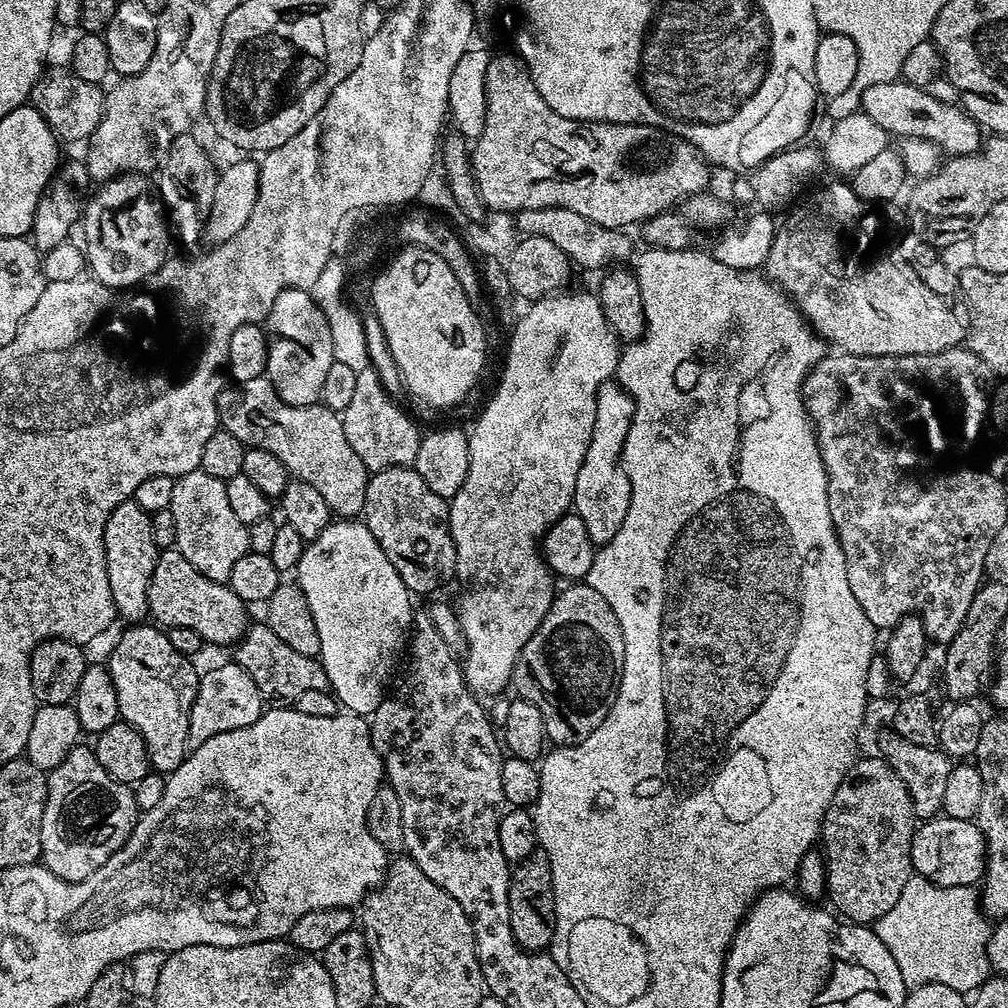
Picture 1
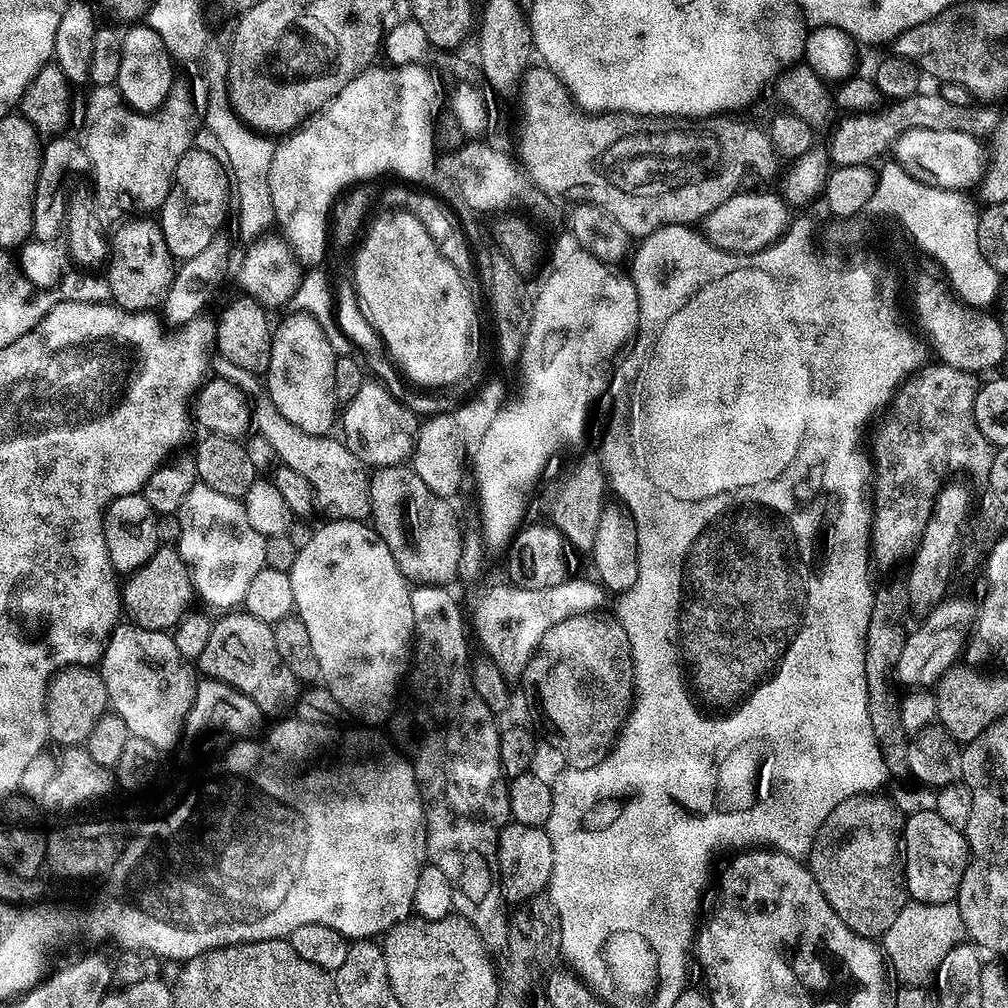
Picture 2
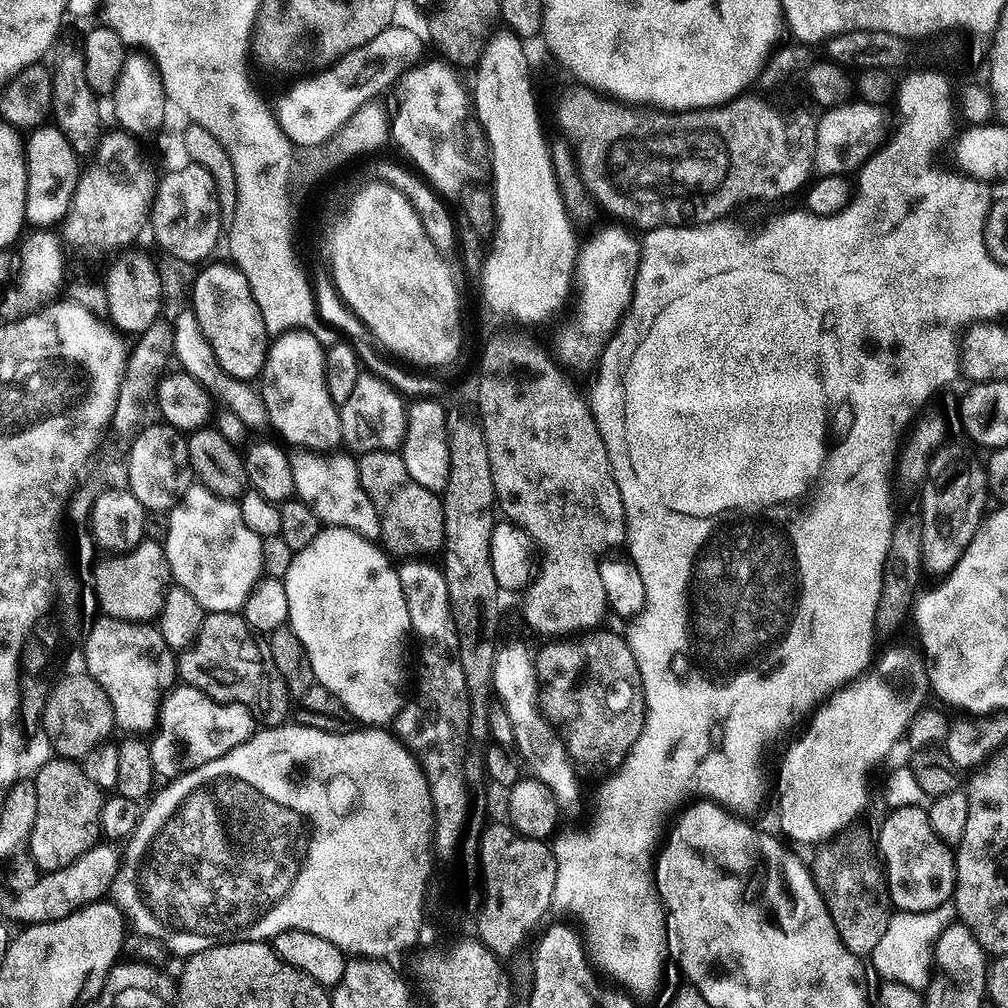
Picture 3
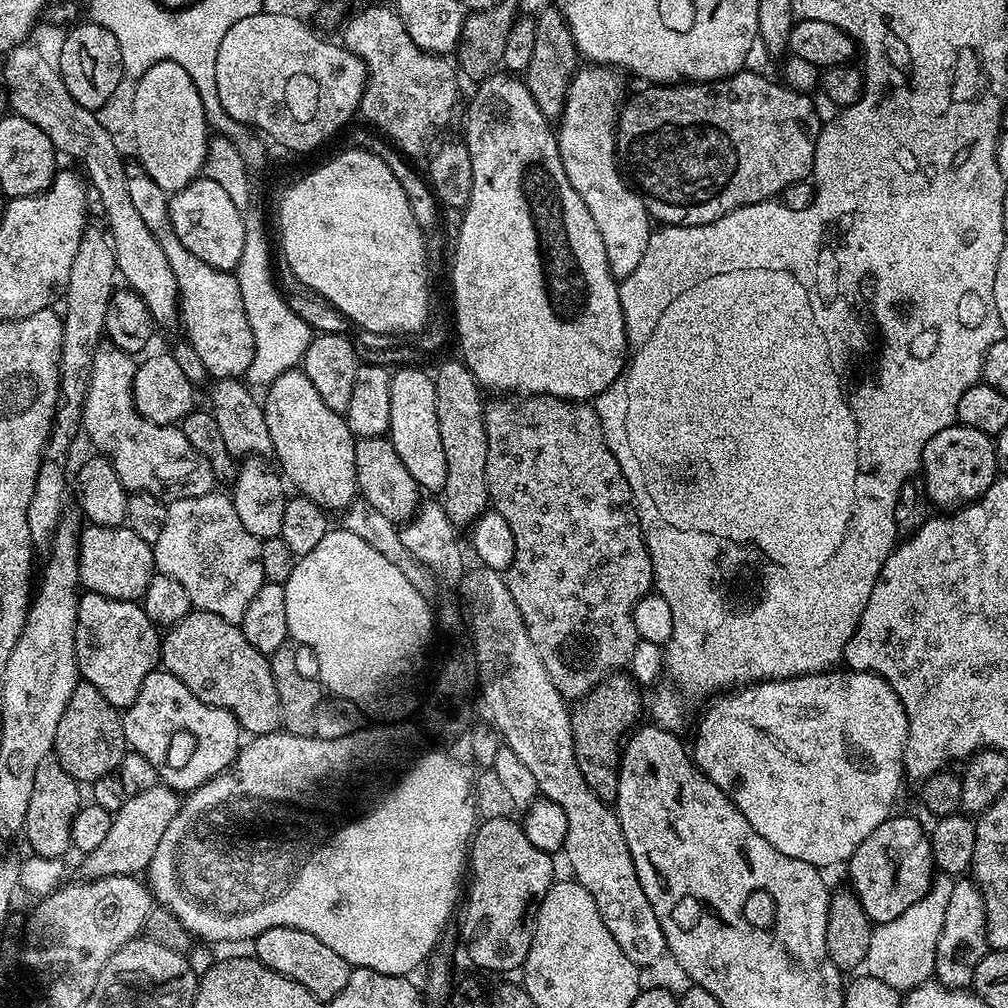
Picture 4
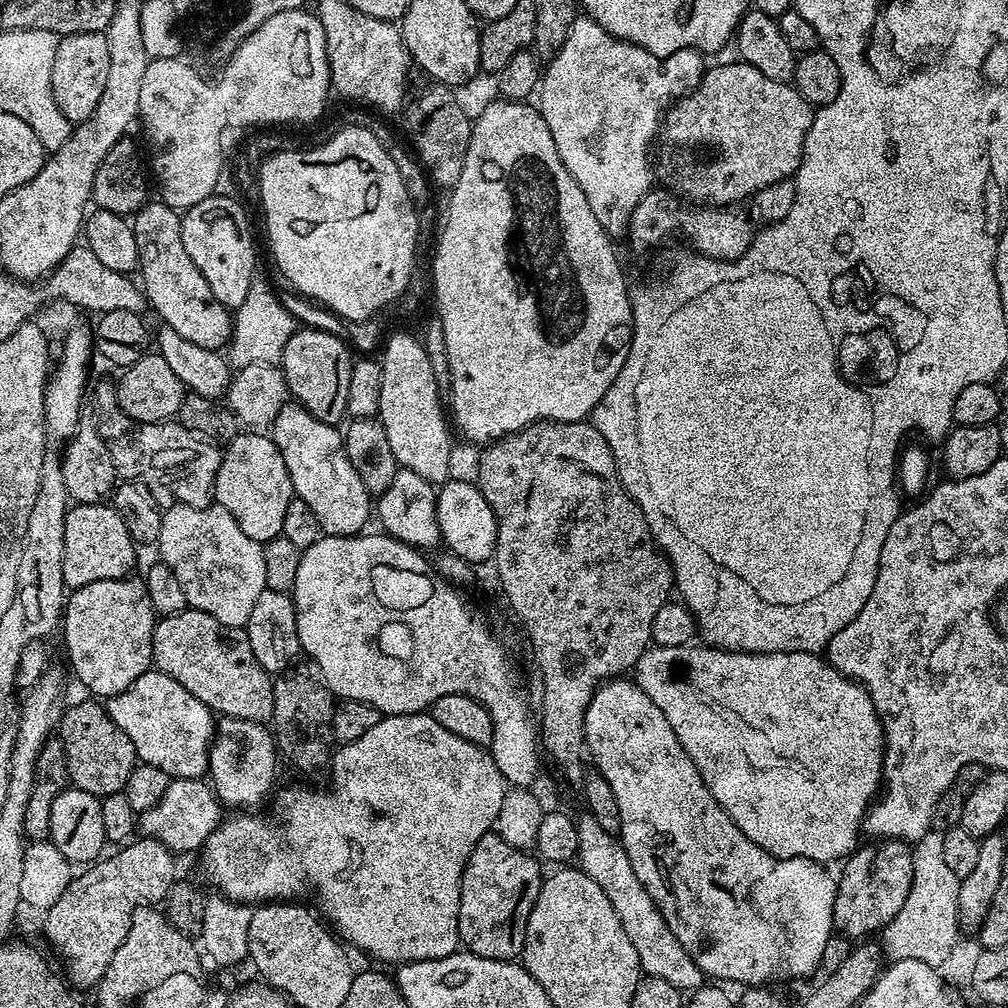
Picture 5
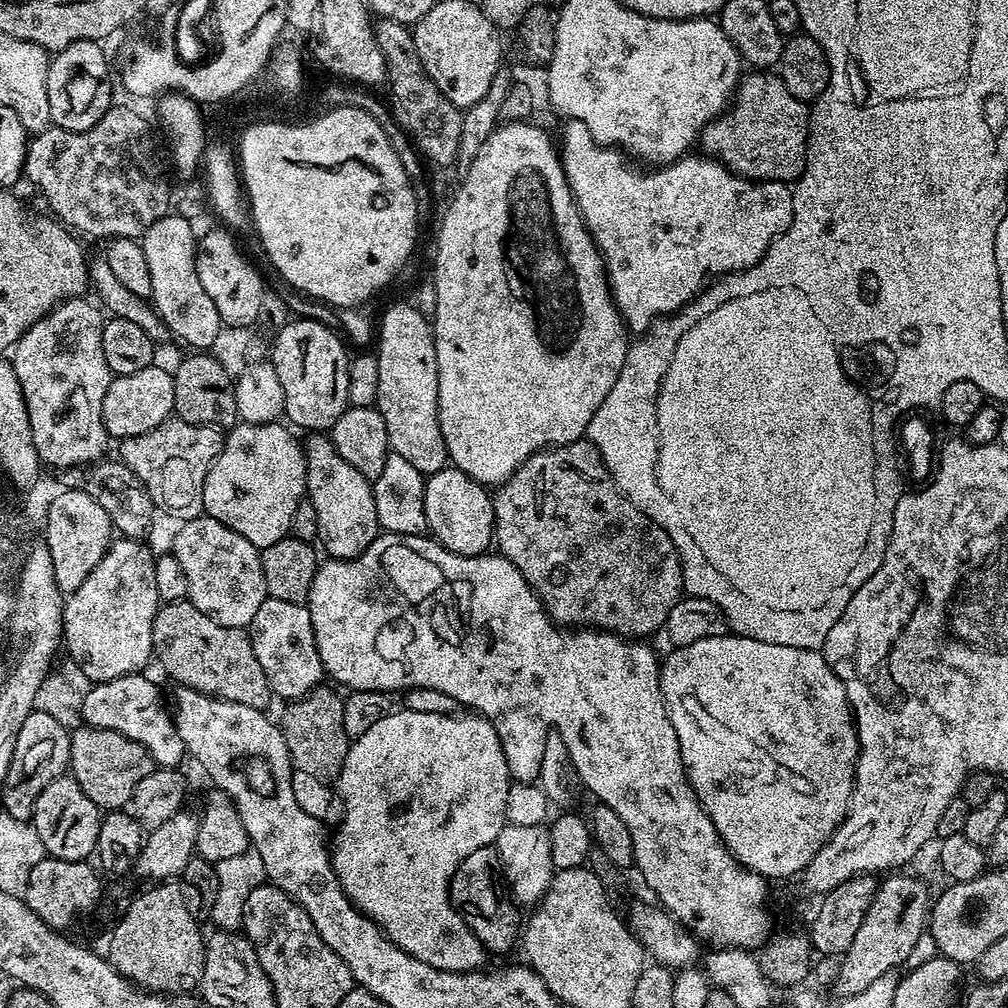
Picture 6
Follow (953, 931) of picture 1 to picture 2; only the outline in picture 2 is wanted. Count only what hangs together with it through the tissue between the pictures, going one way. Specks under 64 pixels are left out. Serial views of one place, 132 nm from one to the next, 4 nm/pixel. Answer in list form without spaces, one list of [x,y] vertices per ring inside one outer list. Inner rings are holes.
[[[909,902],[905,904],[904,909],[908,912],[908,916],[899,913],[894,926],[890,926],[892,952],[886,958],[894,958],[894,963],[890,966],[898,966],[898,970],[906,970],[906,974],[912,968],[912,986],[924,986],[929,983],[924,977],[924,972],[935,977],[946,954],[950,954],[950,950],[954,950],[956,944],[965,939],[962,914],[956,909],[955,903]]]

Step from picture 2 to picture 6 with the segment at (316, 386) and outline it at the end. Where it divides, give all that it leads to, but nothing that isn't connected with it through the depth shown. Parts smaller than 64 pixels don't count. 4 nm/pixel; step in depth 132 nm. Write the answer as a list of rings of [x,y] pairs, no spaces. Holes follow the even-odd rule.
[[[312,434],[307,438],[308,444],[306,440],[304,448],[304,460],[308,463],[306,498],[313,504],[317,515],[319,543],[324,543],[331,559],[352,560],[362,554],[362,550],[366,550],[382,532],[378,514],[374,510],[371,483],[358,474],[350,462],[340,457],[327,435]]]

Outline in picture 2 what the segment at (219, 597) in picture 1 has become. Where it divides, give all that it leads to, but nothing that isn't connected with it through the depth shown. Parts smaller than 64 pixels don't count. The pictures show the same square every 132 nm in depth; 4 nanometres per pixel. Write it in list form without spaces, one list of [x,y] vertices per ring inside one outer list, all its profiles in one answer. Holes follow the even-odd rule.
[[[172,546],[157,548],[154,555],[127,577],[122,584],[122,608],[130,615],[131,623],[140,628],[163,632],[176,627],[177,622],[193,607],[194,589],[188,577],[188,567],[184,565],[179,551]]]

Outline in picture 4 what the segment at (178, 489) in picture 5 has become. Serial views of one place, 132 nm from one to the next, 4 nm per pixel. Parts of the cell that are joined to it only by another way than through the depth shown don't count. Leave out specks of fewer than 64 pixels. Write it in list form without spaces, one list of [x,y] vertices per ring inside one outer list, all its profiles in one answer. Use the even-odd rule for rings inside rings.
[[[107,338],[101,339],[100,344],[92,351],[92,374],[88,378],[88,393],[84,396],[82,409],[83,431],[92,432],[93,442],[101,444],[109,452],[107,455],[110,457],[112,469],[129,493],[149,492],[161,498],[179,498],[201,496],[213,491],[217,479],[210,470],[210,462],[206,462],[206,458],[202,458],[202,454],[198,454],[198,450],[190,446],[183,430],[175,424],[150,422],[136,411],[136,406],[132,403],[132,379],[136,366],[133,353],[122,351]]]

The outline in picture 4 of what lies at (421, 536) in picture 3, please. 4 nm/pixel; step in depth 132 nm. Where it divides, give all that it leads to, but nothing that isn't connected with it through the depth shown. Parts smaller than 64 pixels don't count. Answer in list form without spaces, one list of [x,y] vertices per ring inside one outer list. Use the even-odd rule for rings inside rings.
[[[387,435],[357,439],[354,450],[354,466],[356,467],[356,486],[363,503],[374,506],[378,514],[390,518],[397,526],[412,519],[422,503],[422,490],[410,478],[410,470],[398,458],[398,450],[394,450],[391,439]]]

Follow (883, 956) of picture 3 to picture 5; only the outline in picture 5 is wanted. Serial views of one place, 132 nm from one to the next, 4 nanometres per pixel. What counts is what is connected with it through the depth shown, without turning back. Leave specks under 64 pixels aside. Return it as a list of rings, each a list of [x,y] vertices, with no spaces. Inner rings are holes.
[[[930,830],[926,834],[922,834],[920,840],[915,841],[914,847],[912,848],[912,885],[910,886],[910,894],[906,894],[906,902],[902,902],[902,910],[898,910],[898,914],[893,918],[884,929],[882,929],[882,937],[884,936],[884,948],[882,944],[882,952],[888,955],[889,961],[894,960],[905,960],[906,958],[914,958],[914,962],[926,962],[933,966],[941,966],[948,960],[948,955],[956,948],[956,928],[961,927],[960,915],[958,914],[958,890],[960,889],[961,877],[955,876],[950,870],[949,864],[946,862],[946,858],[942,858],[943,847],[942,842],[944,841],[944,832],[940,830]]]

